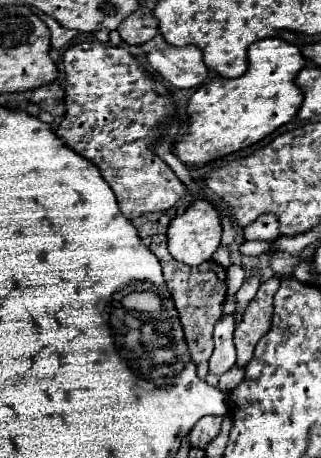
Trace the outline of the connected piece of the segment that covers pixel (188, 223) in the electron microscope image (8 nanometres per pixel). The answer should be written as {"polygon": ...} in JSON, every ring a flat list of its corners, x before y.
{"polygon":[[195,200,181,216,175,216,171,220,169,230,167,230,167,238,169,238,169,254,177,262,183,262,183,264,189,264,189,266,199,266,199,264,207,262,221,244,219,212,215,210,215,206,211,202]]}

